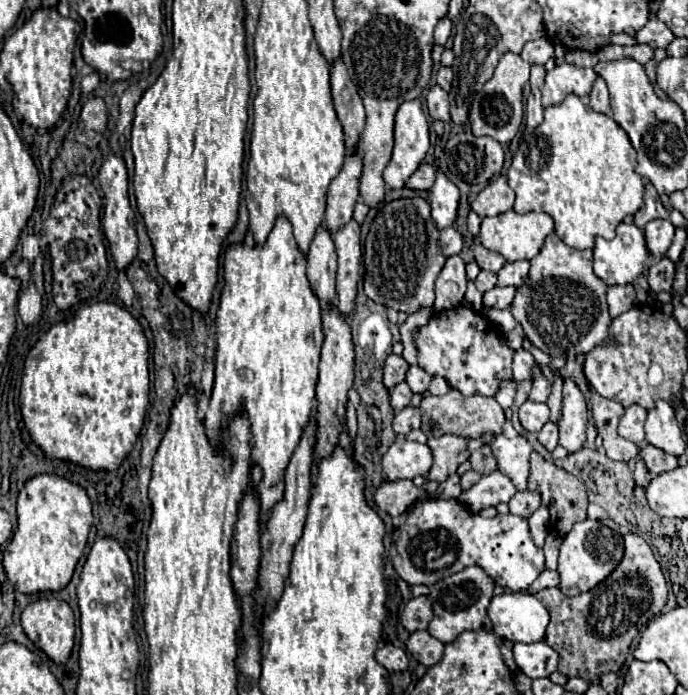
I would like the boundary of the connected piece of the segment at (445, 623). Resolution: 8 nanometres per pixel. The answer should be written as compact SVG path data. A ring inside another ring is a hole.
M471 566L465 568L457 574L451 574L443 580L439 580L437 584L433 584L429 588L429 600L433 606L433 620L429 622L427 632L431 636L435 636L441 642L453 642L461 632L465 630L479 630L487 618L487 608L489 602L493 598L493 590L495 590L495 582L479 568L479 566Z

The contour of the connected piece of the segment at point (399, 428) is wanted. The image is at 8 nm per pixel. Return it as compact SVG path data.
M407 406L399 412L395 412L395 420L393 420L393 430L397 436L407 436L411 430L421 426L421 414L419 408Z

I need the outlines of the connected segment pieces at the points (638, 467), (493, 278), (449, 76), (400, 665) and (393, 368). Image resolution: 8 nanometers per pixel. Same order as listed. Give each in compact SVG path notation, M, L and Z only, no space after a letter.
M637 458L637 464L635 464L635 470L633 472L635 487L644 486L645 484L647 484L647 474L648 470L647 468L645 468L643 460L641 460L641 458Z
M481 270L477 280L475 280L475 286L481 290L481 292L487 292L491 288L497 286L497 274L495 272L487 272L487 270Z
M441 66L439 68L439 72L437 72L437 84L443 88L443 90L447 90L449 92L449 88L451 88L451 80L453 80L453 72L451 72L451 68L449 66Z
M393 644L381 646L375 656L377 656L377 662L381 666L385 666L389 672L403 672L403 670L407 670L407 664L409 664L407 654L401 648L393 646Z
M389 354L387 360L385 360L385 366L383 366L383 382L385 382L385 386L391 390L395 384L403 382L407 368L409 368L409 364L401 356Z

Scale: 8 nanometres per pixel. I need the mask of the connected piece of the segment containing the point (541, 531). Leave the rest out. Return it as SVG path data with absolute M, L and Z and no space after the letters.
M539 506L539 508L529 516L529 526L531 526L533 542L537 542L537 546L543 546L543 542L545 542L547 522L549 522L549 508L547 508L547 506Z

